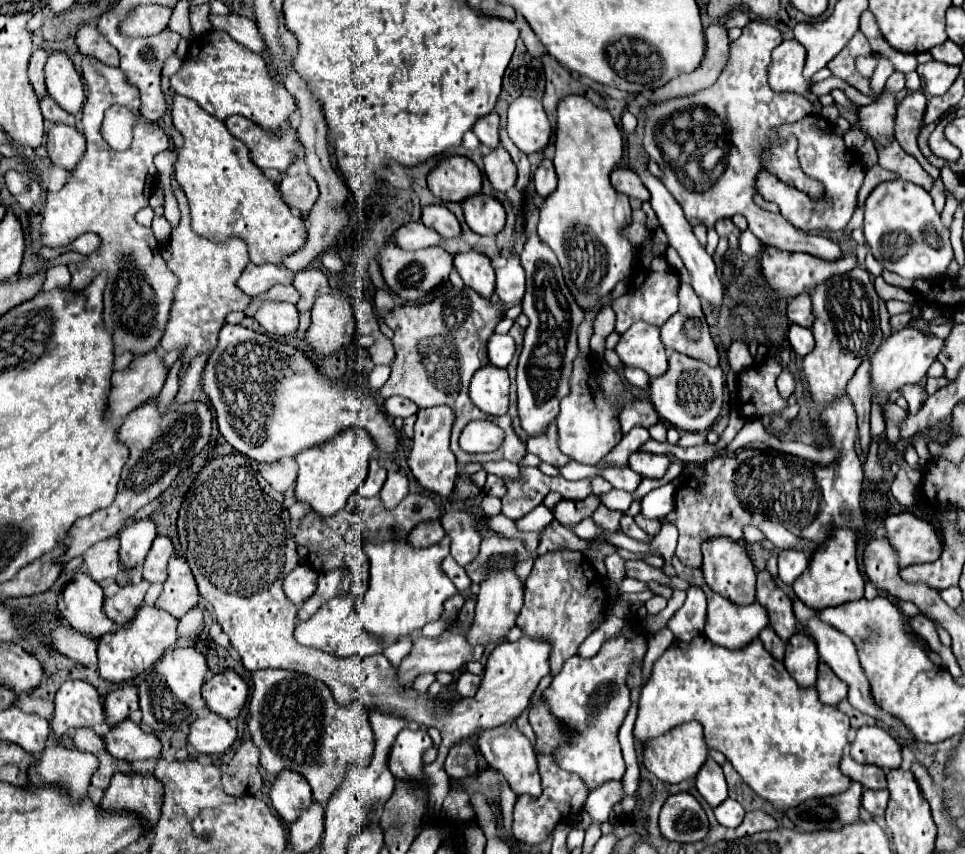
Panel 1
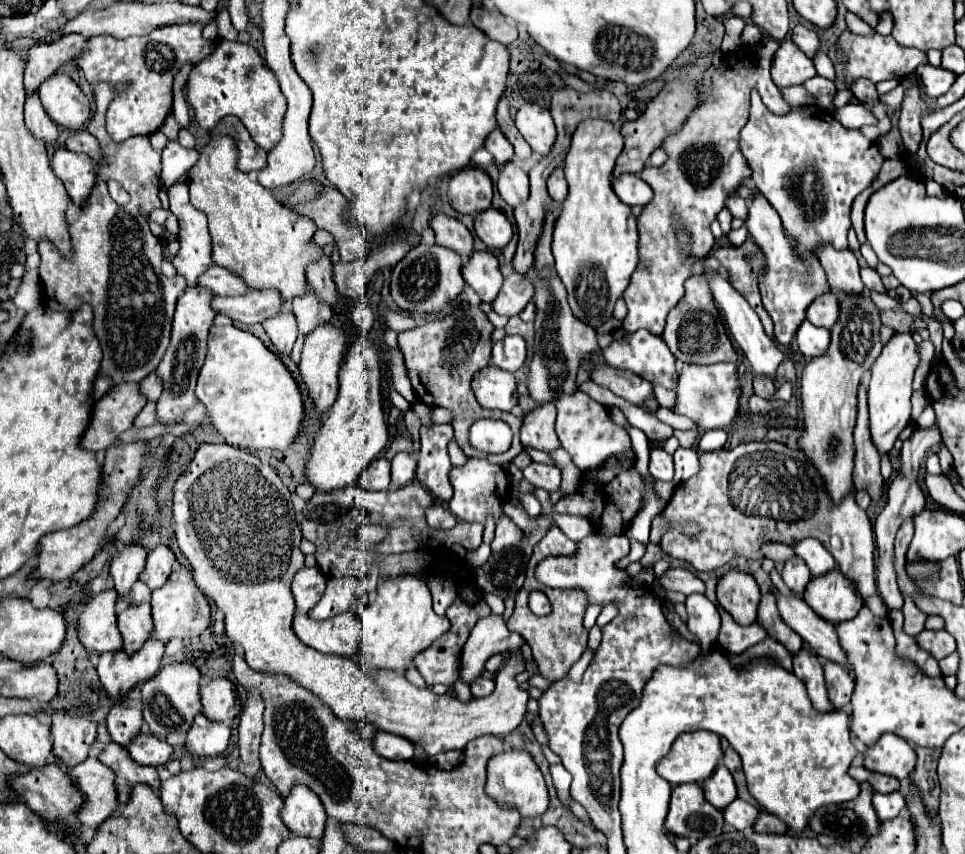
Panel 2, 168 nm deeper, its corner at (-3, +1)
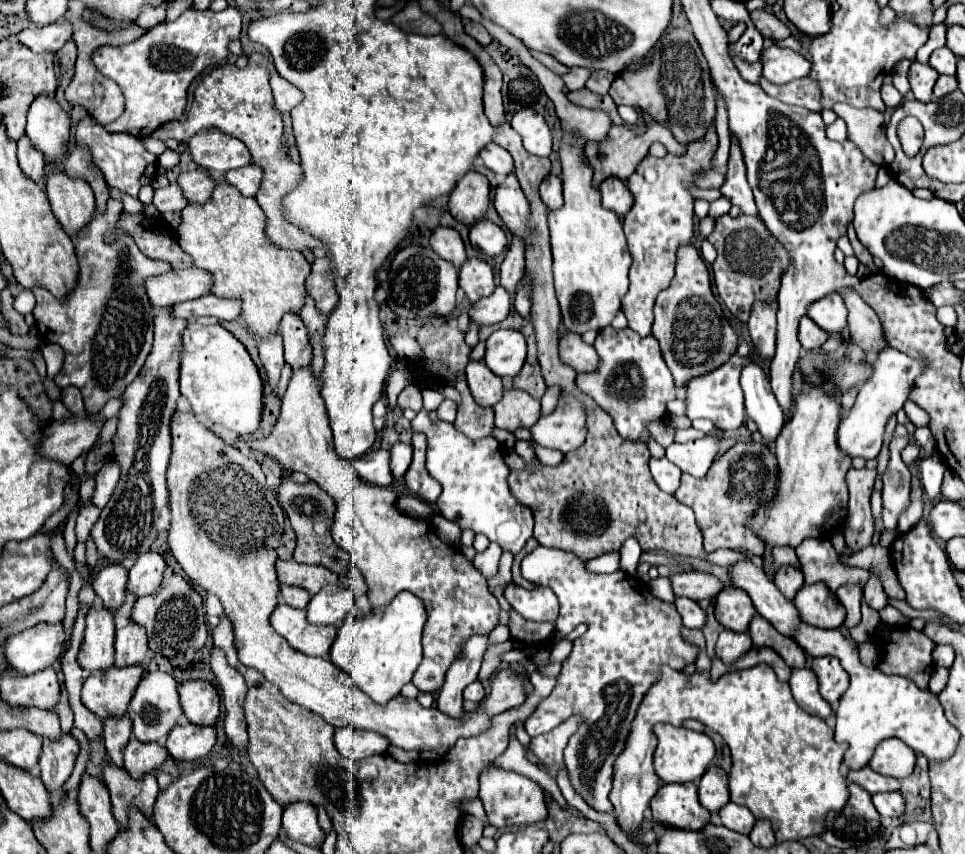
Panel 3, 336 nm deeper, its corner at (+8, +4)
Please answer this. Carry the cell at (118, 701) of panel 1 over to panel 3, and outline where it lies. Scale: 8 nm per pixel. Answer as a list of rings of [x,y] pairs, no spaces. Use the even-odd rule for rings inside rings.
[[[128,715],[120,719],[108,719],[104,721],[104,745],[108,751],[110,761],[116,767],[122,767],[122,751],[128,745],[128,739],[132,735],[132,721]]]

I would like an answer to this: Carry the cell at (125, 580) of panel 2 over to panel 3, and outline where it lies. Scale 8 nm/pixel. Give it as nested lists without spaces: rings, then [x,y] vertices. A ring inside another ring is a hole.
[[[108,565],[94,577],[92,589],[102,599],[102,605],[108,611],[114,611],[124,603],[126,579],[128,571],[124,565]]]

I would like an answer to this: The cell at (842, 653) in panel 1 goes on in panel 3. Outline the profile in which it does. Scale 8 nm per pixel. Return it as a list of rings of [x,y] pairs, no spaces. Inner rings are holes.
[[[740,561],[728,569],[728,575],[730,583],[746,591],[756,611],[782,635],[790,635],[796,629],[796,625],[800,623],[798,609],[778,591],[778,587],[766,577],[760,567],[756,567],[752,561]]]

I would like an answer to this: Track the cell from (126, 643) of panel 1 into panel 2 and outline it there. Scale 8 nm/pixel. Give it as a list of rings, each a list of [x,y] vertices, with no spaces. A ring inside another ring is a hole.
[[[147,638],[147,642],[135,654],[127,654],[125,650],[101,654],[97,674],[103,690],[117,698],[131,690],[137,682],[147,682],[157,674],[161,658],[165,652],[165,642],[157,638]]]

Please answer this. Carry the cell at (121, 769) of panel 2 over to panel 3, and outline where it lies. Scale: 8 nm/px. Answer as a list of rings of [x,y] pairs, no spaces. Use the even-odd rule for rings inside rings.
[[[106,763],[104,765],[104,783],[110,791],[112,813],[118,819],[120,827],[128,825],[128,815],[132,809],[142,811],[146,819],[152,817],[156,795],[158,795],[158,783],[152,773],[144,775],[144,779],[136,781],[128,775],[128,771],[118,769],[112,763]]]

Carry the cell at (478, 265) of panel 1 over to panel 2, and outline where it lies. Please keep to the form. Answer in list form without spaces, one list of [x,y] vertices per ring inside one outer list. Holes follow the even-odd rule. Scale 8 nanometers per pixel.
[[[473,252],[469,262],[463,264],[463,278],[483,302],[493,302],[503,282],[497,258],[491,252]]]

